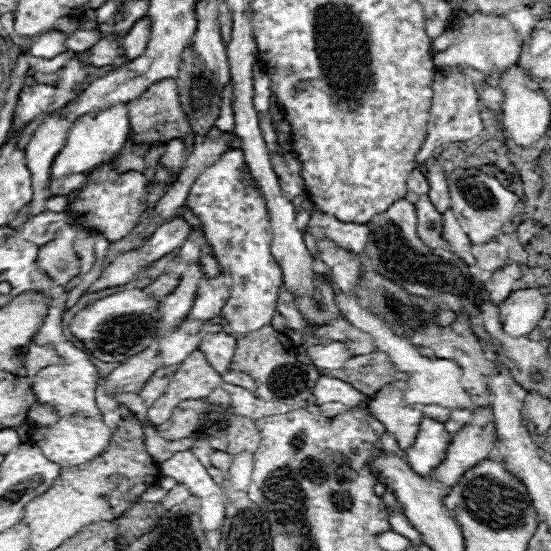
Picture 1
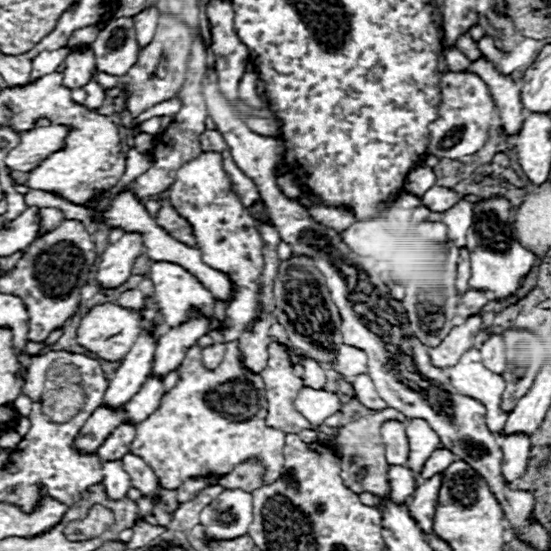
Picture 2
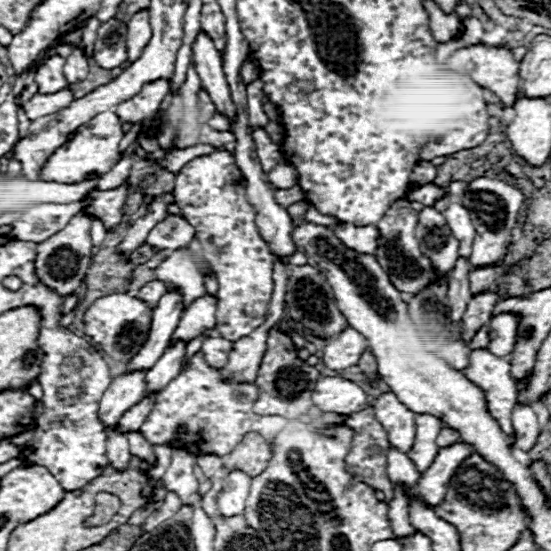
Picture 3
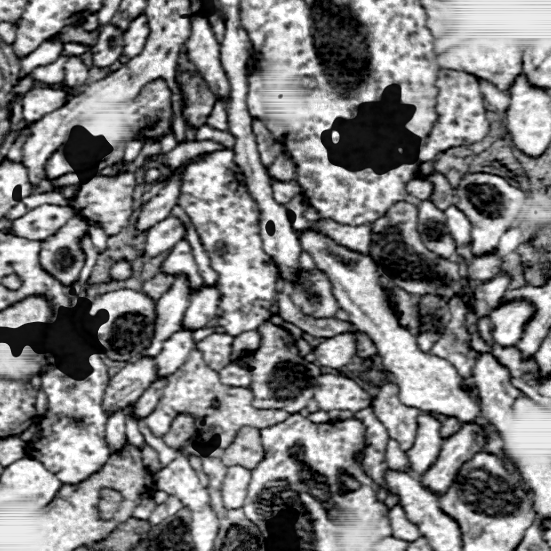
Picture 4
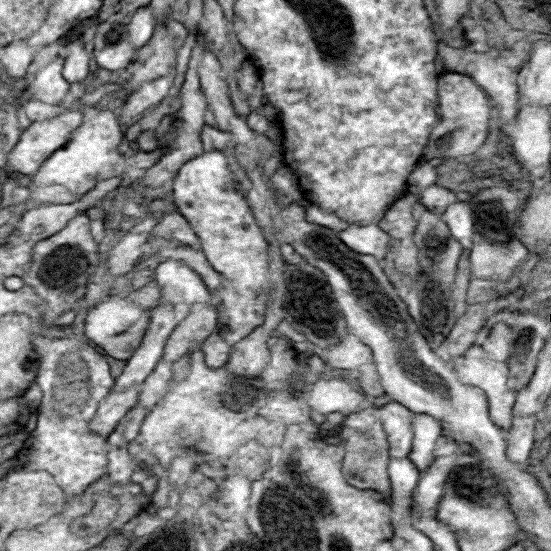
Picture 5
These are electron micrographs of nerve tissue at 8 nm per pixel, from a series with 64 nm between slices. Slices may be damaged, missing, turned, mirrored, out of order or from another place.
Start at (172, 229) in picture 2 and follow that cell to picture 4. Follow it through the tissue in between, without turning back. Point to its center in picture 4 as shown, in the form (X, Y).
(163, 236)

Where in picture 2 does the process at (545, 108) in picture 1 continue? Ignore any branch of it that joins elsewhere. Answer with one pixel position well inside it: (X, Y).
(537, 140)

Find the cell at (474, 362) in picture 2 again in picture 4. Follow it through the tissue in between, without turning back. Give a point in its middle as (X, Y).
(539, 472)

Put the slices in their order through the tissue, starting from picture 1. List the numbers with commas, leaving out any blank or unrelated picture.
1, 4, 3, 5, 2

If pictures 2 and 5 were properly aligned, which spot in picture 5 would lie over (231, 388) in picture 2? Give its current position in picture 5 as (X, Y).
(233, 389)

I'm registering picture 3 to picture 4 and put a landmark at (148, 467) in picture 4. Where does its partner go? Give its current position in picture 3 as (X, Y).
(148, 467)

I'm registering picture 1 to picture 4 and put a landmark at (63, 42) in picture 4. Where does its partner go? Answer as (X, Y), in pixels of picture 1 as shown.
(61, 39)

